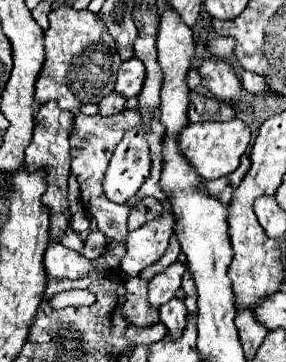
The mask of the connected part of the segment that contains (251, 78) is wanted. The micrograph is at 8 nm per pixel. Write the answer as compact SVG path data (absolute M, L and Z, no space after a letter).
M242 71L242 87L250 95L268 95L270 93L264 77L250 73L250 71Z

